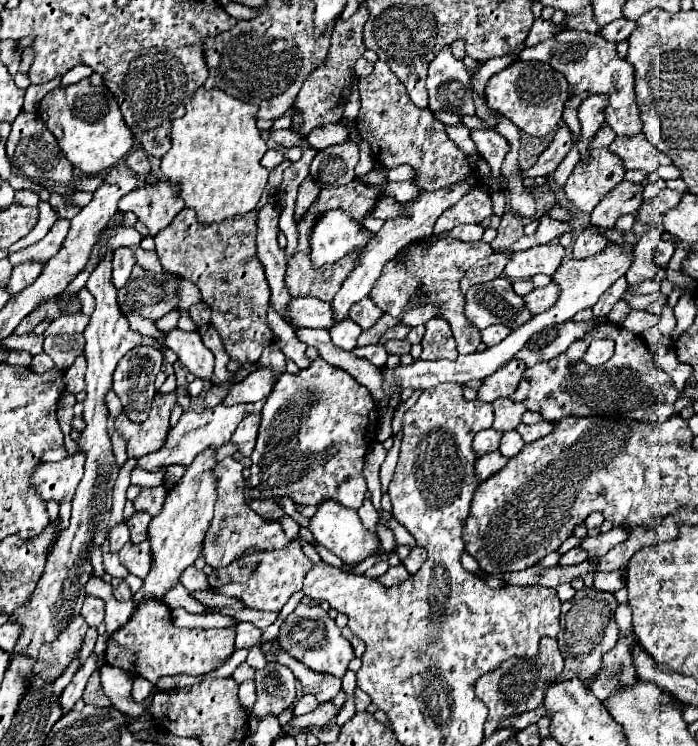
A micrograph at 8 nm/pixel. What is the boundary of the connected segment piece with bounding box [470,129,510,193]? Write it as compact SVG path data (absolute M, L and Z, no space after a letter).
M476 129L476 131L472 131L470 133L472 135L472 139L474 139L474 143L476 143L476 147L478 147L478 151L480 151L480 155L488 161L488 165L491 167L491 176L490 180L492 184L487 186L487 189L490 192L498 191L498 178L501 174L501 163L506 157L506 153L510 151L510 143L498 133L498 131L494 131L494 129L486 129L486 131L482 131L482 129Z

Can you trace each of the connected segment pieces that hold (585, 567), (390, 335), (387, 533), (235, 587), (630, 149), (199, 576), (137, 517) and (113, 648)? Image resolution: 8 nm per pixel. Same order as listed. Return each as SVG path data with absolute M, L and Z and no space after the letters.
M584 561L584 563L574 565L574 567L540 567L540 565L532 565L532 567L526 567L524 571L504 573L504 575L498 575L498 577L504 579L504 583L510 583L510 585L558 587L560 583L572 581L576 577L584 577L588 571L592 571L592 565L588 561Z
M398 323L398 325L394 325L386 335L384 335L384 339L380 339L380 345L384 345L388 339L404 339L408 333L410 333L410 329L412 327L408 327L408 325L404 325L404 323Z
M378 525L376 531L378 531L378 537L380 537L380 541L382 541L384 551L392 551L392 549L396 549L396 537L394 537L394 533L392 533L388 527Z
M292 539L286 547L282 549L266 549L266 551L246 551L234 563L244 565L244 563L254 563L256 567L250 573L250 579L246 583L226 583L218 587L218 593L224 597L238 597L246 603L250 609L262 609L262 611L280 611L282 605L288 601L288 597L294 591L302 589L302 579L304 575L312 569L312 561L302 553L300 541Z
M640 133L632 139L624 139L624 137L616 137L612 141L612 153L616 153L622 161L626 169L638 169L644 173L654 171L658 165L670 165L672 159L658 151L652 143L648 143L648 139Z
M194 565L188 567L188 571L184 571L184 575L180 577L180 583L182 583L186 589L202 589L202 591L208 591L208 593L214 595L214 589L208 585L206 575L204 575L202 571L194 569Z
M134 513L128 521L126 521L126 525L128 525L128 529L130 529L130 535L132 535L132 543L142 543L142 541L146 541L146 537L148 537L148 525L150 525L150 515L144 515L144 513Z
M140 603L130 621L114 631L106 645L106 663L140 675L156 683L164 675L202 675L220 667L234 651L236 627L224 629L180 629L170 621L170 607L166 603Z

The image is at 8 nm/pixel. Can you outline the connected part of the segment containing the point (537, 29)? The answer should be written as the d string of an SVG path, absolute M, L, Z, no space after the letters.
M536 19L536 21L534 21L534 27L530 29L530 35L528 35L528 37L526 37L526 41L524 41L524 45L526 45L526 47L538 45L540 41L550 39L550 37L552 37L552 35L556 35L556 33L558 33L558 29L554 27L554 23L552 23L552 21Z

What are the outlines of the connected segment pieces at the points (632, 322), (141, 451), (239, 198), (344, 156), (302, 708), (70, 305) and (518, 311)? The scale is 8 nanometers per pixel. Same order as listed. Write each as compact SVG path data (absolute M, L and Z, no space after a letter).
M630 311L630 315L628 315L628 319L622 323L622 327L626 329L626 331L630 331L630 333L636 333L636 335L642 335L646 329L650 329L650 327L654 327L654 325L658 325L658 317L656 315L652 315L650 311Z
M176 391L170 393L156 393L148 419L142 423L134 423L126 417L122 411L116 417L116 431L122 435L126 441L126 453L128 457L142 457L146 453L158 451L164 443L164 437L168 433L168 421L170 421L170 411L176 405Z
M200 87L186 103L186 115L180 119L174 119L172 123L172 129L170 129L172 147L162 157L160 171L172 185L176 185L176 197L184 201L184 207L192 207L196 211L196 217L202 225L222 223L236 215L254 211L260 201L262 189L268 179L268 169L260 165L260 159L268 151L268 147L256 127L254 111L256 107L244 101L238 101L220 89L206 91Z
M346 141L340 145L318 151L310 163L310 177L320 189L340 187L354 179L354 167L358 163L358 145Z
M306 693L298 699L298 703L294 705L294 715L302 715L302 713L310 713L312 709L316 709L316 705L320 705L316 701L316 697L312 697L312 693Z
M56 295L54 299L48 299L44 303L40 303L30 315L26 315L20 325L16 327L16 335L28 335L38 323L42 321L54 321L60 315L70 315L70 313L78 313L82 309L78 295Z
M498 277L490 283L472 285L466 293L464 315L478 329L486 329L494 323L518 327L532 315L520 307L522 297L512 291L512 283L506 277Z

